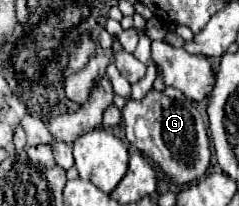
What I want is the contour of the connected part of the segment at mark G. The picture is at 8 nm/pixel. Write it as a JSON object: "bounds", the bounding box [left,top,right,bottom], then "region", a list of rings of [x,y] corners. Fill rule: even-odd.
{"bounds":[121,91,211,185],"region":[[[149,91],[141,101],[127,101],[121,109],[125,135],[155,167],[159,167],[173,185],[187,185],[201,179],[211,161],[207,125],[197,101],[169,99],[165,93]]]}

